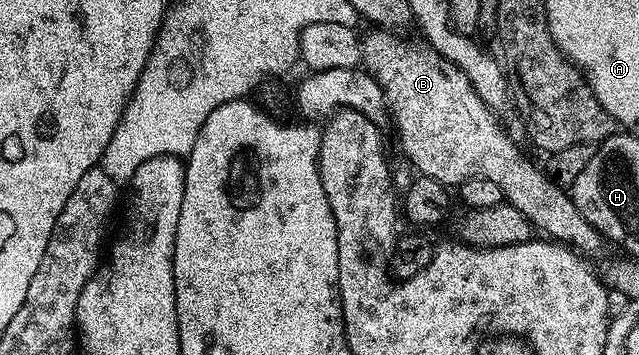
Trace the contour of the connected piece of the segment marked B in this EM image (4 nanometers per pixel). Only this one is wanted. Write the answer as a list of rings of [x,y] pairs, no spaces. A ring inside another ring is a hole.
[[[380,29],[370,30],[369,36],[361,39],[361,63],[364,70],[383,89],[388,114],[391,116],[392,126],[397,126],[397,139],[401,142],[401,151],[414,163],[420,174],[431,177],[435,181],[444,183],[446,187],[456,188],[463,181],[471,177],[487,177],[495,185],[499,185],[504,202],[515,205],[523,217],[531,221],[531,225],[542,236],[556,241],[582,256],[597,255],[601,251],[603,237],[579,213],[573,204],[573,196],[566,188],[554,183],[544,170],[539,171],[505,136],[500,125],[497,124],[498,116],[489,110],[475,89],[471,81],[467,81],[467,73],[453,63],[446,63],[434,47],[425,41],[408,43],[400,39],[400,34]]]

